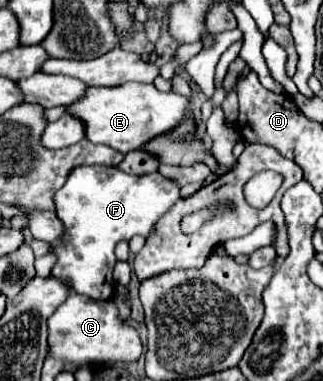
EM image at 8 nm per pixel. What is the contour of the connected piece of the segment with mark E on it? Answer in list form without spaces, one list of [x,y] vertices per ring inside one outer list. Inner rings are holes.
[[[129,82],[115,88],[89,88],[81,102],[69,106],[69,114],[77,114],[85,122],[87,140],[107,144],[121,154],[141,148],[151,138],[175,130],[191,110],[191,100],[175,92],[161,92],[153,84]]]

